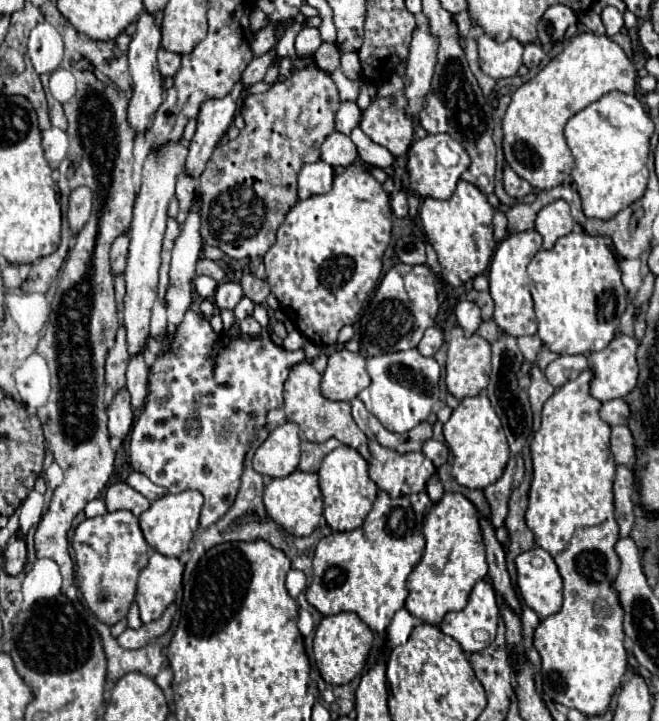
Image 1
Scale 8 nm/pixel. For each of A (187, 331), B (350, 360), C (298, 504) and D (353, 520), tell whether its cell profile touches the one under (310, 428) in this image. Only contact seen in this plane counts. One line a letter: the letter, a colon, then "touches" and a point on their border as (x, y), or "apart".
A: touches (286, 380)
B: touches (327, 397)
C: apart
D: touches (356, 450)

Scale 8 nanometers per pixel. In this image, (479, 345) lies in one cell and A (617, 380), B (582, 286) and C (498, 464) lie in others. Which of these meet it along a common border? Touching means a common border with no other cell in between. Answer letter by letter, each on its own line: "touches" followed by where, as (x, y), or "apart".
A: apart
B: apart
C: touches (471, 396)

